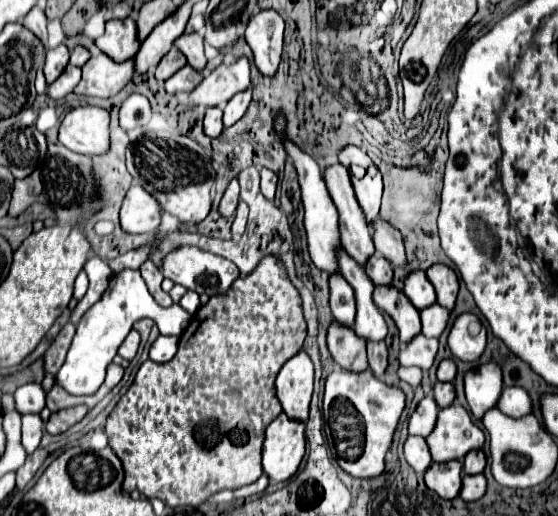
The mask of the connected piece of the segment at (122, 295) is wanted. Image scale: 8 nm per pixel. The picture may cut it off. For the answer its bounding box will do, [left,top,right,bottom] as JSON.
[56,270,190,396]

